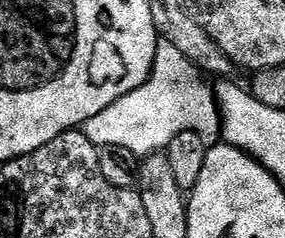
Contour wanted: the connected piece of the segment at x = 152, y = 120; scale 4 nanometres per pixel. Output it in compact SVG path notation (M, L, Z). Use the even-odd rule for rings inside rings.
M162 42L154 57L154 67L150 73L150 79L140 88L128 92L128 96L120 96L116 104L108 104L104 112L92 116L81 126L83 134L92 140L96 147L115 146L116 148L129 148L140 156L149 156L165 151L166 145L180 132L196 132L200 140L204 140L206 147L219 145L222 138L222 115L218 112L218 99L214 97L211 83L202 82L203 71L198 70L188 60L188 56L182 55L179 50L172 48L172 44Z

